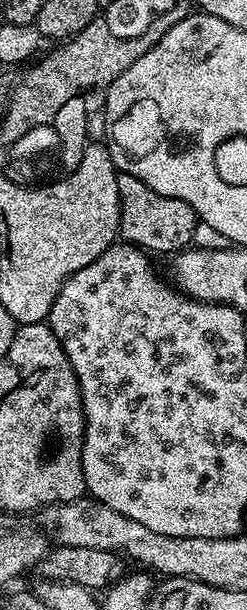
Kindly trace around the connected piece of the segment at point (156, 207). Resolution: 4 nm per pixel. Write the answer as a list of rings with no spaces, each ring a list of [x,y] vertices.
[[[119,173],[116,191],[120,191],[120,223],[118,232],[121,240],[128,245],[137,245],[147,254],[167,253],[173,255],[182,252],[191,244],[194,232],[200,229],[198,217],[184,203],[184,199],[172,199],[168,195],[160,195],[160,191],[152,191],[148,183],[140,183],[136,175]]]

